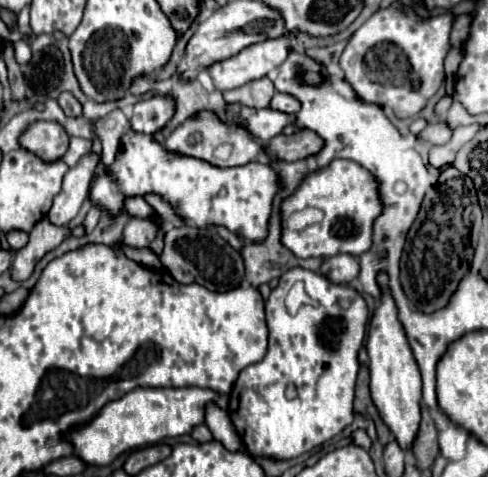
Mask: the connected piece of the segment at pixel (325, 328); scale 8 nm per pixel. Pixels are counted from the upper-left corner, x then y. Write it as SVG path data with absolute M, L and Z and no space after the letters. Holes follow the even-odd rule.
M293 268L293 270L287 270L279 278L279 286L271 292L269 300L265 302L265 314L267 314L267 328L269 328L267 354L261 362L251 364L245 370L241 370L229 394L227 412L231 416L231 422L235 424L235 430L239 432L241 440L245 442L251 454L277 458L277 460L289 460L333 438L335 434L339 434L345 426L353 422L353 414L355 414L353 392L355 392L355 380L357 380L357 370L359 370L357 354L365 338L369 312L367 312L367 304L363 296L355 288L345 286L345 284L333 284L325 276L311 270ZM295 282L305 284L305 292L311 296L311 300L317 300L317 306L303 306L295 316L291 316L285 308L285 296ZM289 386L297 390L293 398L287 396Z

